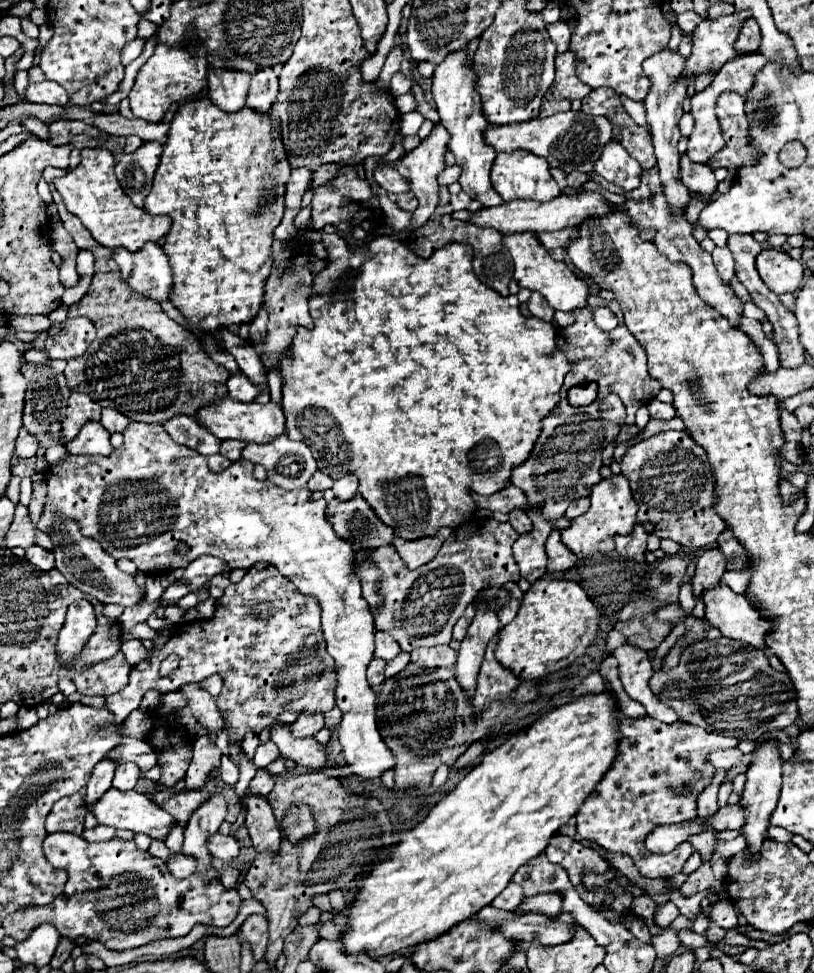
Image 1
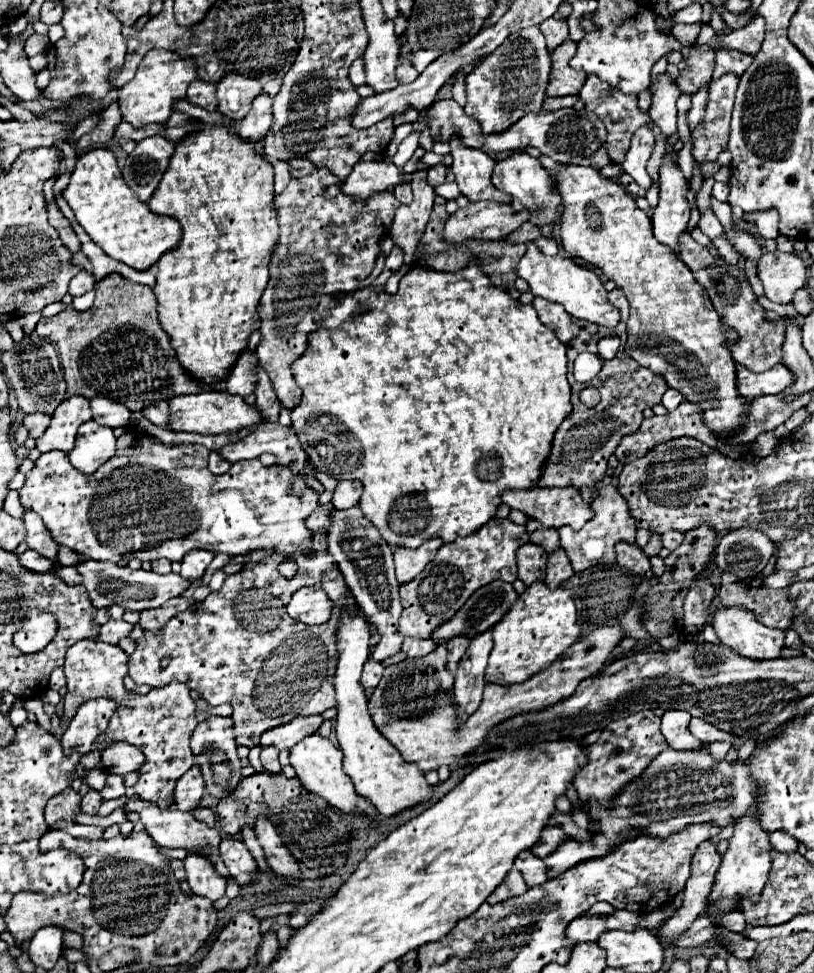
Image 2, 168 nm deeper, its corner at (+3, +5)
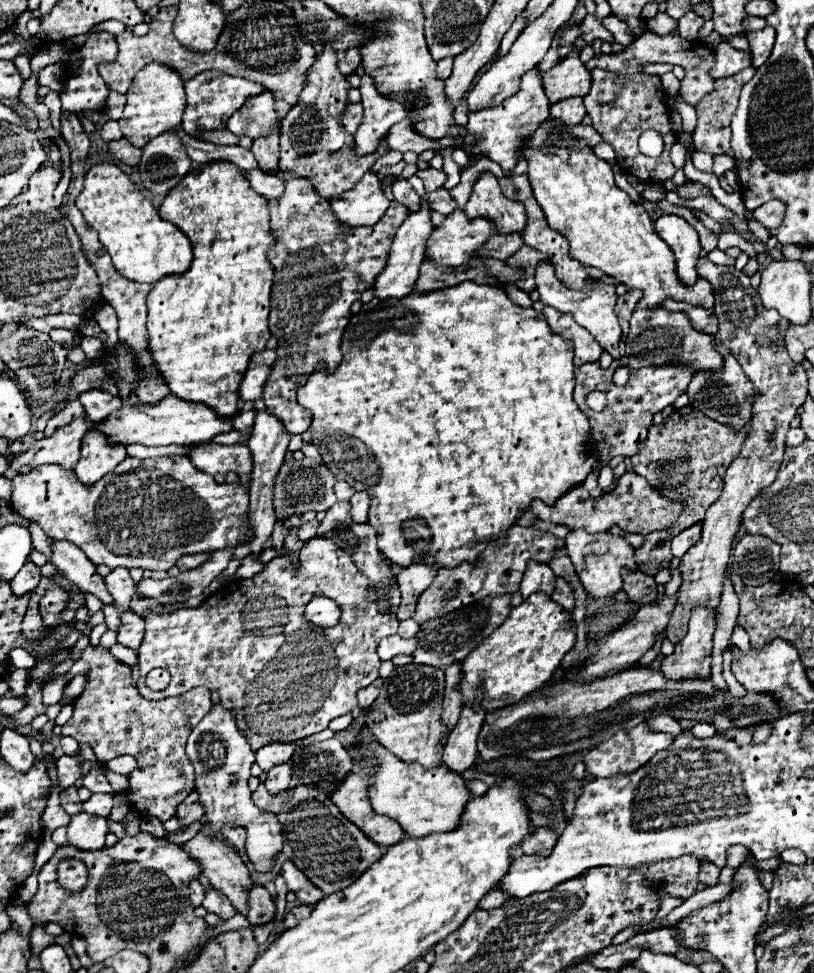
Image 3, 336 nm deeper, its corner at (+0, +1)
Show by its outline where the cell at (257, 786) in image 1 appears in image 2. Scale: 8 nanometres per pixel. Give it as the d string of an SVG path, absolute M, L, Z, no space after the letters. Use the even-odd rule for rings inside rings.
M127 799L127 803L123 805L127 811L133 811L139 815L141 823L145 825L147 833L153 837L153 841L161 847L167 847L167 849L187 849L187 851L195 851L195 853L205 853L213 863L215 863L215 869L221 877L229 877L229 871L225 869L219 853L217 853L217 845L221 843L221 833L217 829L211 829L207 827L205 823L197 821L193 817L193 813L185 813L185 811L171 811L171 809L159 809L157 805L149 803L149 801L141 801L141 799Z

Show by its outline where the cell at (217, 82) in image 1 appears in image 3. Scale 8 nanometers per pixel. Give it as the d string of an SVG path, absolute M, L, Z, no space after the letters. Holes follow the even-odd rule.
M262 93L248 99L248 103L230 117L228 129L234 135L246 135L250 139L256 139L272 133L278 123L280 119L276 115L272 93Z

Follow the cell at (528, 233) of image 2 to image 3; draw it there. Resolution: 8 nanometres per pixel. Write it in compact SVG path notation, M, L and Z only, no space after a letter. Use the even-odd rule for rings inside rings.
M518 233L512 235L492 235L482 247L480 253L476 253L476 257L494 257L494 259L502 259L506 261L512 253L516 253L522 247L522 237Z

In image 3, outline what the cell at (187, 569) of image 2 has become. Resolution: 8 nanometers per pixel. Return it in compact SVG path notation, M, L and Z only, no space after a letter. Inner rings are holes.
M196 553L196 555L184 555L184 557L180 557L178 561L176 561L176 567L180 569L180 571L188 571L188 569L194 569L194 567L198 567L198 565L202 565L204 561L208 561L208 553Z

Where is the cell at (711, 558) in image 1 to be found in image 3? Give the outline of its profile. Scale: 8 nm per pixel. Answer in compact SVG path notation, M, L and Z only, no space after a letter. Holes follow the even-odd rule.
M696 607L692 611L688 635L676 645L674 653L662 659L660 671L666 679L710 679L712 635L716 619L708 609Z

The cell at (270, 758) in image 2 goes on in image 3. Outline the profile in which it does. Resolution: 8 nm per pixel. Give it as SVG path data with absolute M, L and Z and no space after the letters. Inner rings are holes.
M288 763L284 765L276 765L270 769L270 773L266 775L266 789L268 793L276 795L276 793L282 793L288 789L288 783L290 783L290 777L292 777L292 767Z

